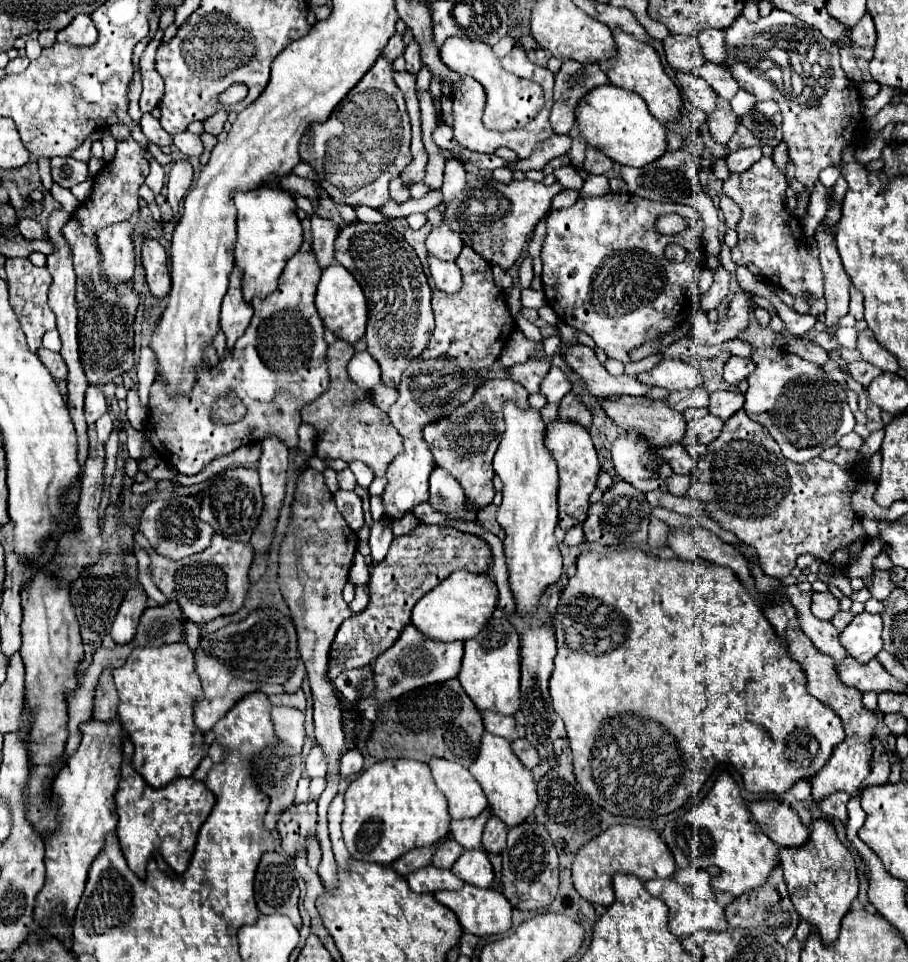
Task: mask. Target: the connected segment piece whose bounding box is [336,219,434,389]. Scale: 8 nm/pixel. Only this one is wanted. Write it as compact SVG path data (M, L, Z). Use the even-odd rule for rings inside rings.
M406 219L390 221L386 225L356 221L336 237L336 261L354 275L368 301L366 351L378 361L382 383L394 389L398 389L408 361L420 357L434 331L432 291L418 255L404 239L406 227Z

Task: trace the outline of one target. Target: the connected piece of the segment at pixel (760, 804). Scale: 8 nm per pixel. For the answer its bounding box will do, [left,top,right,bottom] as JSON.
[748,799,810,847]

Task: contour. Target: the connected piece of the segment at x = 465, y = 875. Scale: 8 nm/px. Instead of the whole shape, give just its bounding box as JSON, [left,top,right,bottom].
[452,849,494,889]

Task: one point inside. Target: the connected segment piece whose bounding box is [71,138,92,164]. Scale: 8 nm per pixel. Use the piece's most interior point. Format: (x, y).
(83, 153)

